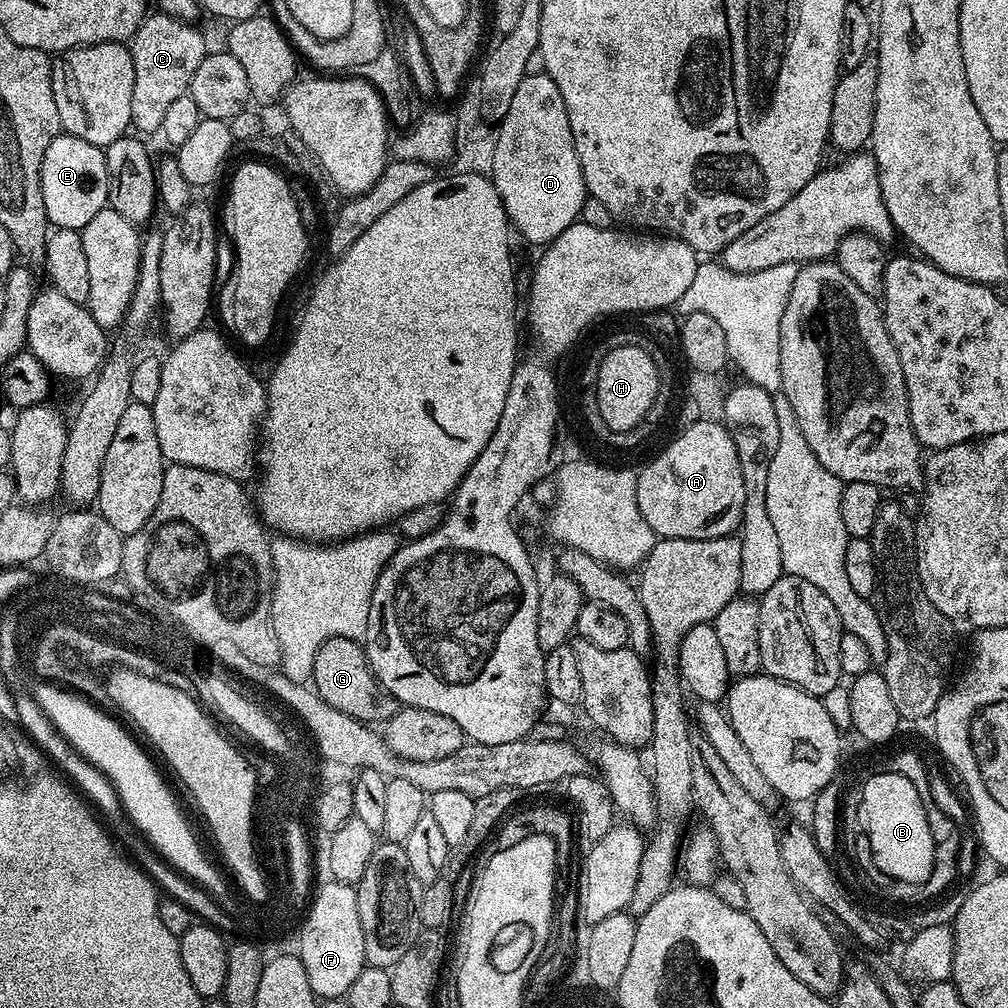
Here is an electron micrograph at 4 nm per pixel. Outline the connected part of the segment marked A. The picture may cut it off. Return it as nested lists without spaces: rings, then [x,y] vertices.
[[[698,420],[679,439],[679,443],[673,446],[672,452],[661,452],[645,463],[637,478],[636,493],[638,510],[642,510],[642,518],[646,518],[650,530],[654,530],[657,537],[670,540],[709,540],[733,535],[739,529],[744,513],[744,487],[742,470],[738,470],[738,454],[734,450],[728,429],[720,422]]]

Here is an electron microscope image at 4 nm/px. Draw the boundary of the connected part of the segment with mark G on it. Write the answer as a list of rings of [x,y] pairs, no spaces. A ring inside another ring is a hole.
[[[332,637],[322,644],[314,658],[311,681],[314,690],[328,705],[367,724],[381,723],[393,716],[400,707],[399,701],[392,696],[382,695],[379,683],[368,665],[363,645],[346,637]]]

